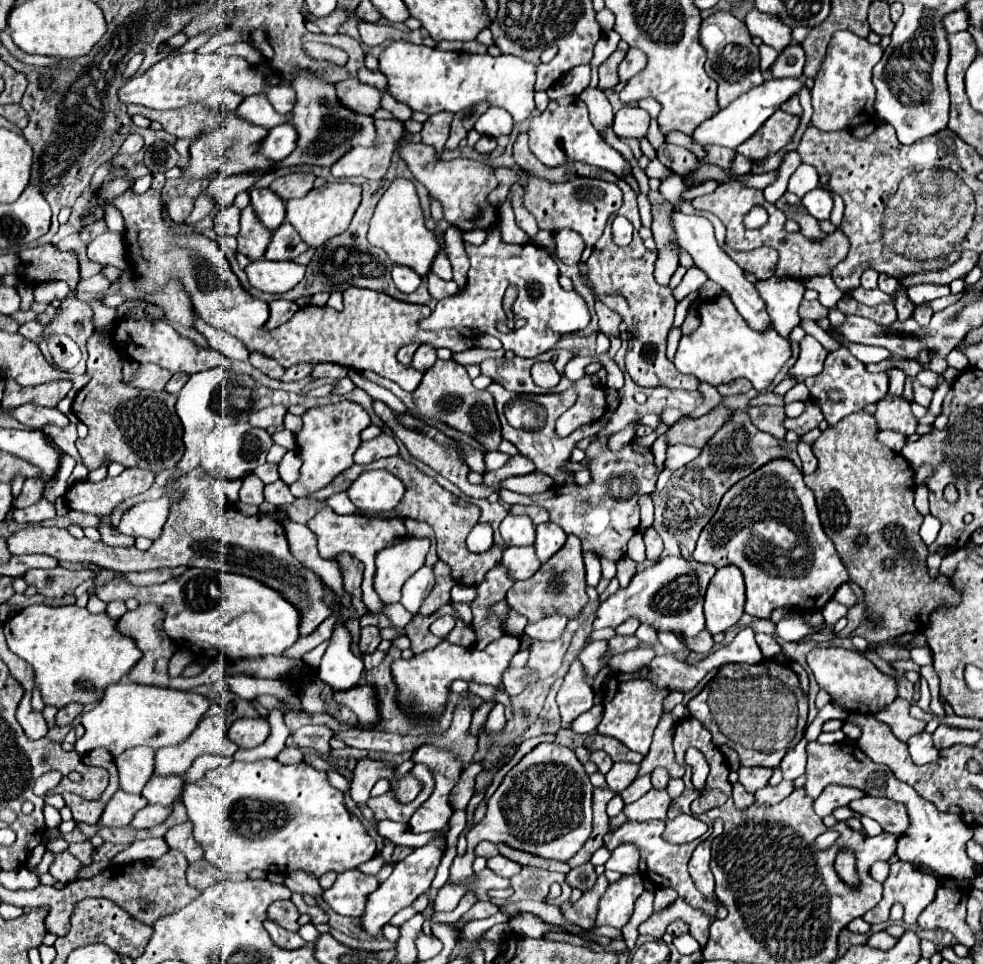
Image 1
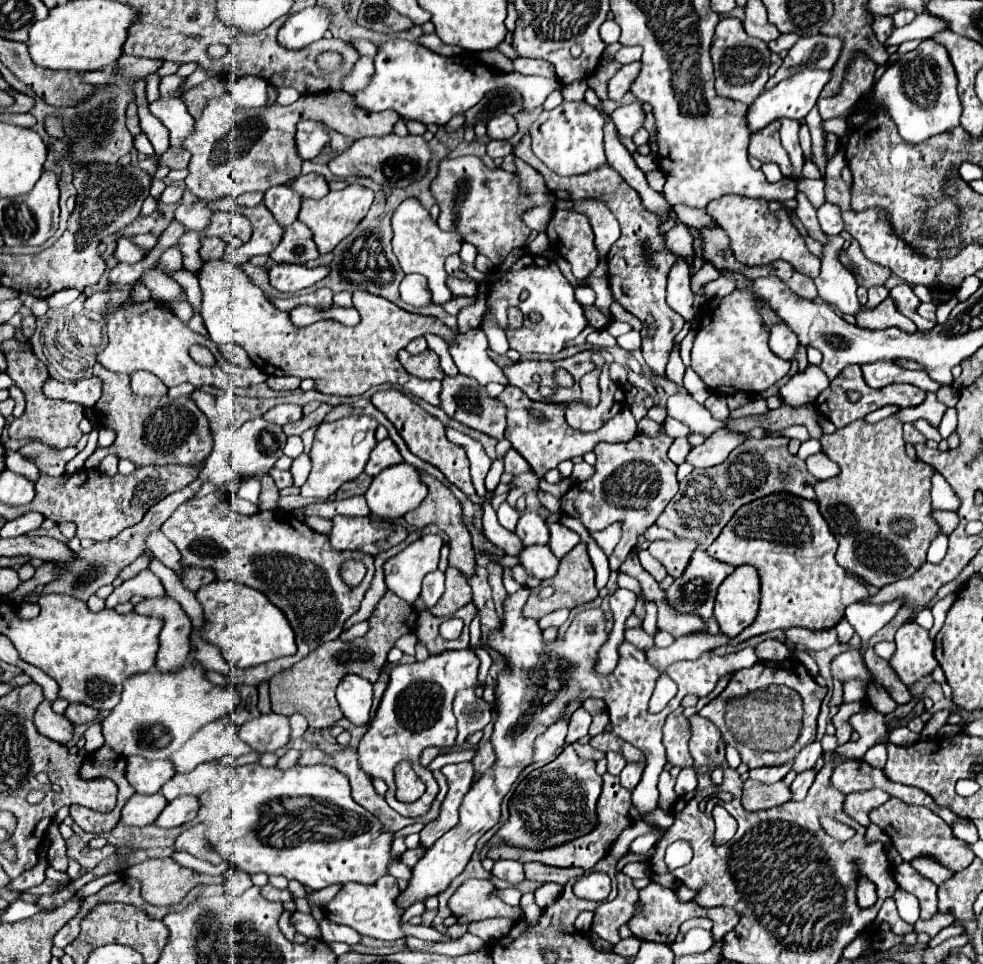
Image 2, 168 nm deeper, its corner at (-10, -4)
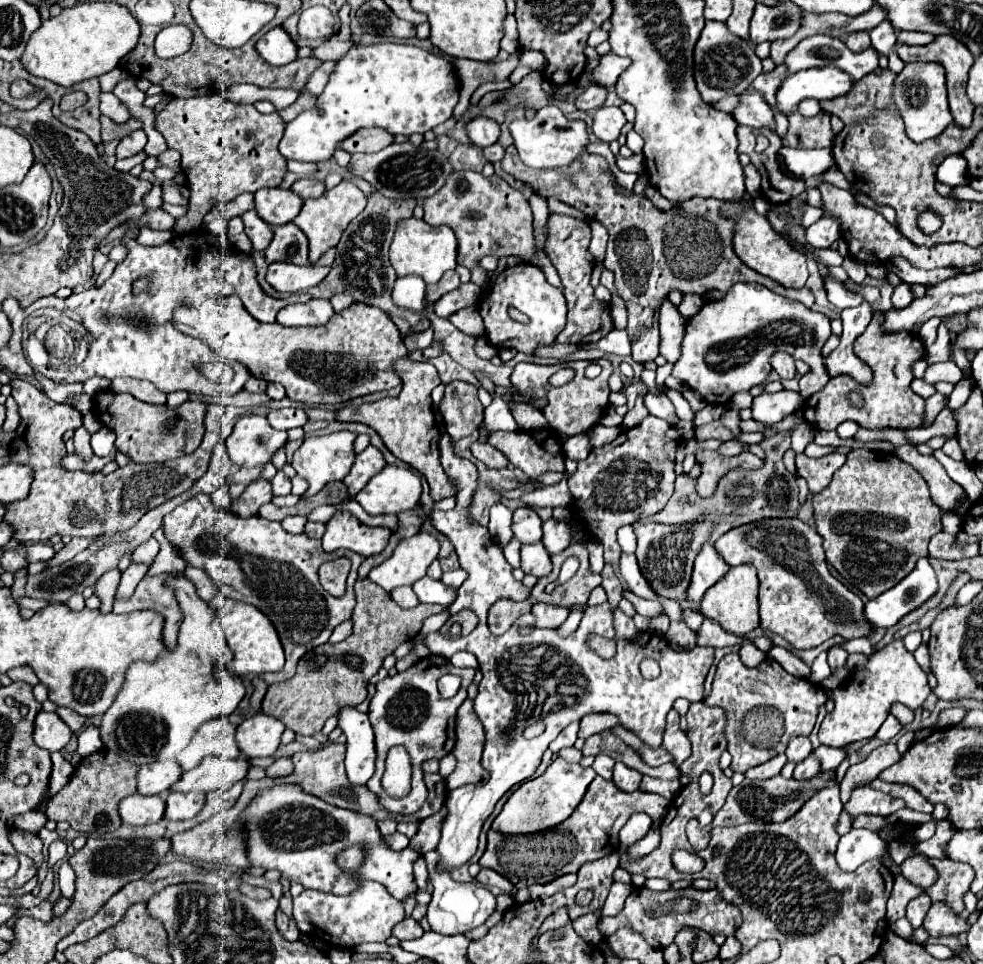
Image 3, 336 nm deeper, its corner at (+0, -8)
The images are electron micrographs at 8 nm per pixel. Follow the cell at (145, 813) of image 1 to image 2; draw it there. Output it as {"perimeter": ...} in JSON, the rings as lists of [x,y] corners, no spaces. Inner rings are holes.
{"perimeter":[[[178,797],[164,807],[164,811],[158,815],[158,819],[154,823],[164,829],[180,827],[196,817],[198,807],[200,807],[200,803],[196,797]]]}

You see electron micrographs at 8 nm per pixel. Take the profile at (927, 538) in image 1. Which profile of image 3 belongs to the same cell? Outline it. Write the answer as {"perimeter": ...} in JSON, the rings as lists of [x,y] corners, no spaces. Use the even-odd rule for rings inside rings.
{"perimeter":[[[920,559],[910,575],[906,575],[896,587],[878,595],[876,599],[866,603],[866,617],[874,627],[892,627],[904,615],[924,605],[938,591],[938,579],[928,563],[928,559]]]}

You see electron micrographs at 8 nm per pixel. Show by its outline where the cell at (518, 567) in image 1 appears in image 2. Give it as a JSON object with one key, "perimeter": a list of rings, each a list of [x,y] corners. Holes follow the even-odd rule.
{"perimeter":[[[534,545],[534,547],[524,547],[518,555],[520,565],[534,577],[538,579],[550,579],[556,569],[560,559],[554,557],[548,545]]]}

